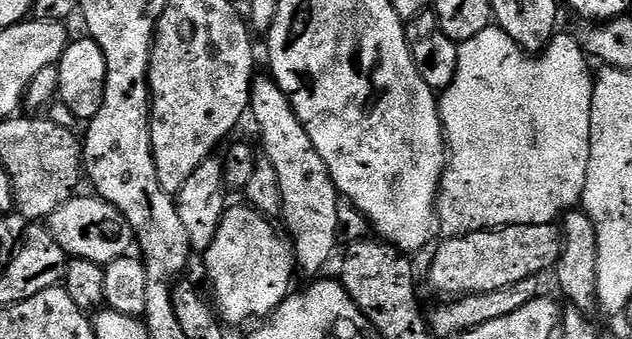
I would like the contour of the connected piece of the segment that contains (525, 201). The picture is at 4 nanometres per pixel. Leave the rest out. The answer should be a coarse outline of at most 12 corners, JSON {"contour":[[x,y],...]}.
{"contour":[[496,24],[441,91],[446,236],[557,223],[588,176],[593,73]]}

